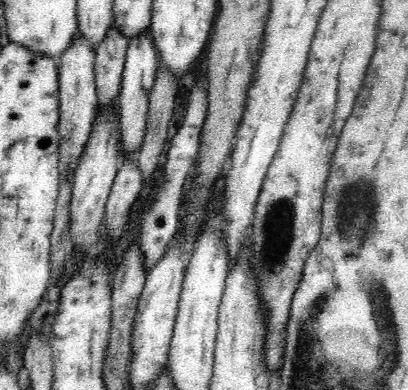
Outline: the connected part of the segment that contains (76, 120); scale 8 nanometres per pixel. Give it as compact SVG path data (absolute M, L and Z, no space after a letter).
M80 31L75 33L72 45L61 57L59 61L58 73L58 127L59 133L59 169L60 181L63 182L71 176L73 184L82 154L85 153L86 144L92 135L93 121L95 119L95 109L98 105L97 90L95 85L95 49L90 47L88 41L80 35Z

